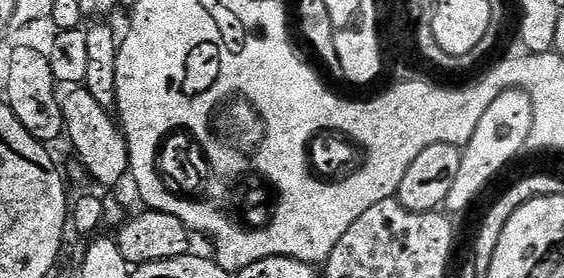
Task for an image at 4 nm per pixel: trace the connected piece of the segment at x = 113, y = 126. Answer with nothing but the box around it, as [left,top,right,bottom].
[62,86,131,184]

